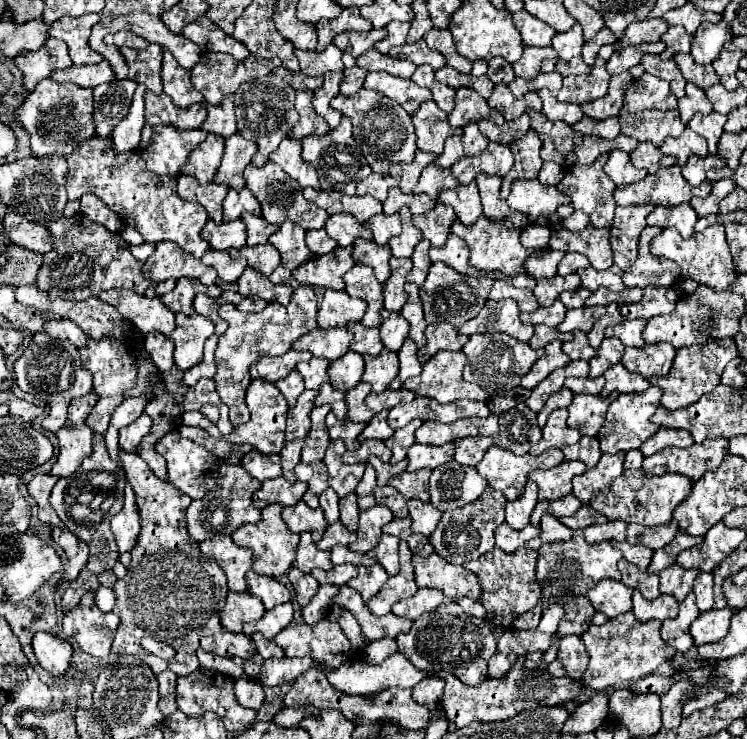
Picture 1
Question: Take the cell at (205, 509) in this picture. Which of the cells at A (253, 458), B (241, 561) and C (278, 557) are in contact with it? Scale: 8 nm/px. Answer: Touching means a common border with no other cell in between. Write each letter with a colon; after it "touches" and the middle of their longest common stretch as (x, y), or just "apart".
A: touches (249, 473)
B: touches (215, 536)
C: touches (248, 523)

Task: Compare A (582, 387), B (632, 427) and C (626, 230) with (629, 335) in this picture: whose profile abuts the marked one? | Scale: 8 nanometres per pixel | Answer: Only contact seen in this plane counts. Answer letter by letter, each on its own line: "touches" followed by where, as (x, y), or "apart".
A: apart
B: apart
C: apart

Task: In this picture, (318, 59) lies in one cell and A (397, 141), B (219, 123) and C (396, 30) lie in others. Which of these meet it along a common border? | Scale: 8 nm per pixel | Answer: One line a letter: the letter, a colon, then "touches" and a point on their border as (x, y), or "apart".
A: apart
B: apart
C: apart

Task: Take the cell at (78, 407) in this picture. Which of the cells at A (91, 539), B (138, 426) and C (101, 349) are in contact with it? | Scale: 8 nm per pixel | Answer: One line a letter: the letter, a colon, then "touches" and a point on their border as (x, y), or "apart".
A: touches (82, 461)
B: apart
C: touches (89, 413)

